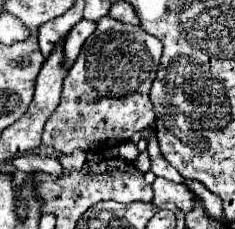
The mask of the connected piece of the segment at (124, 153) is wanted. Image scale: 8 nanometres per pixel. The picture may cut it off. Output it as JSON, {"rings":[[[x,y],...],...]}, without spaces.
{"rings":[[[125,141],[123,145],[119,145],[119,147],[117,147],[117,151],[119,151],[119,157],[123,157],[123,159],[127,159],[127,161],[135,161],[135,159],[137,159],[137,155],[139,155],[137,145],[135,145],[135,143],[131,143],[131,141]]]}

